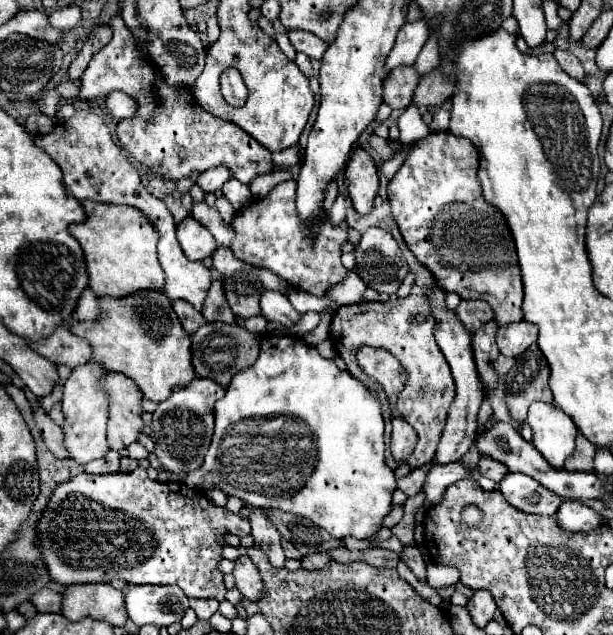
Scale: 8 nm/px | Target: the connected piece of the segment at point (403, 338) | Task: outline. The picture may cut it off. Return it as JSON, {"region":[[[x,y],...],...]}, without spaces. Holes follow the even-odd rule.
{"region":[[[408,295],[404,299],[396,299],[388,303],[378,301],[378,303],[342,305],[332,317],[330,341],[336,347],[338,355],[346,361],[348,371],[354,375],[358,373],[356,351],[360,345],[384,347],[400,359],[400,363],[408,371],[408,381],[398,397],[398,411],[418,431],[418,445],[414,453],[406,459],[406,463],[412,469],[430,463],[446,423],[448,407],[454,401],[454,381],[452,381],[450,367],[434,339],[434,319],[428,311],[428,299],[424,295]],[[416,315],[426,315],[426,321],[414,325],[412,317]]]}

